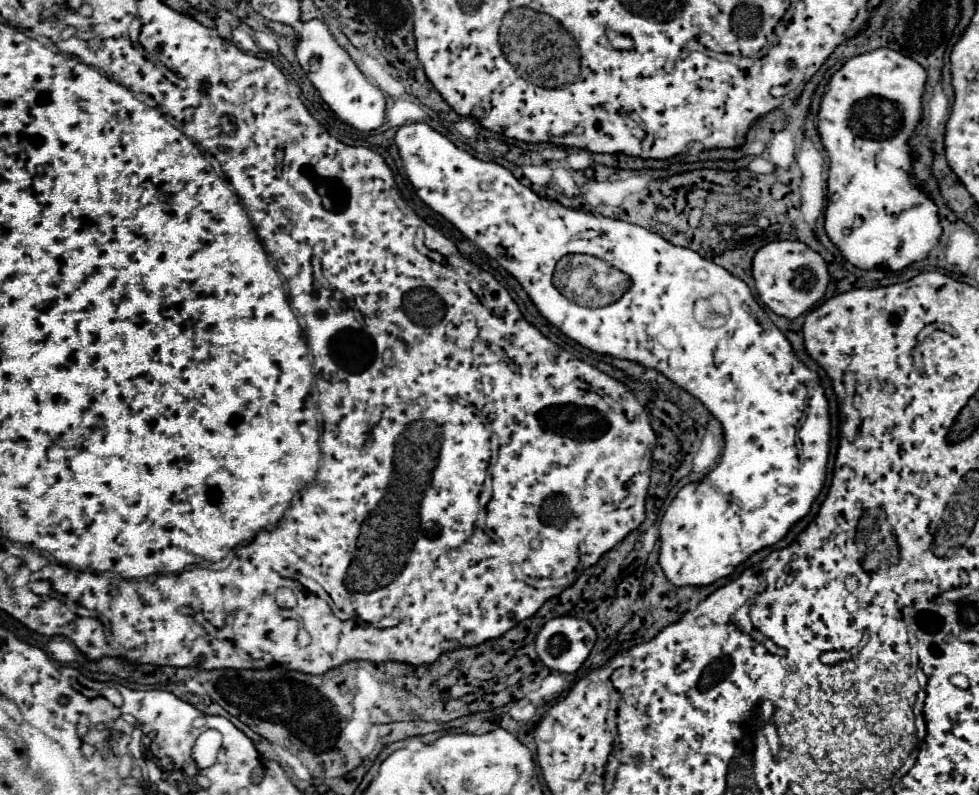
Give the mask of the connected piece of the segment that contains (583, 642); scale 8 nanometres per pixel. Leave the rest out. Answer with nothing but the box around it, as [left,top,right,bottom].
[534,616,596,674]

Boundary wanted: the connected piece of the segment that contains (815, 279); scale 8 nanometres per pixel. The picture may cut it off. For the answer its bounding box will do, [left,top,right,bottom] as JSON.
[752,240,830,318]

